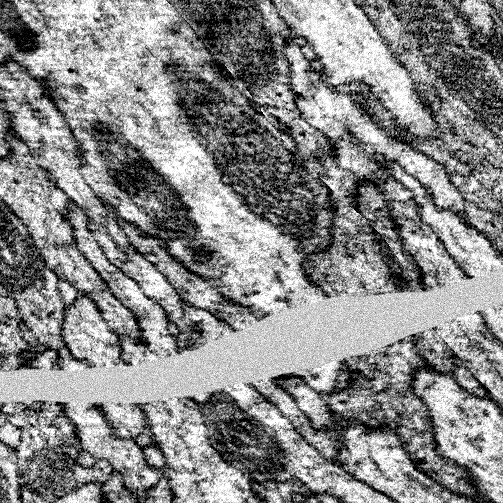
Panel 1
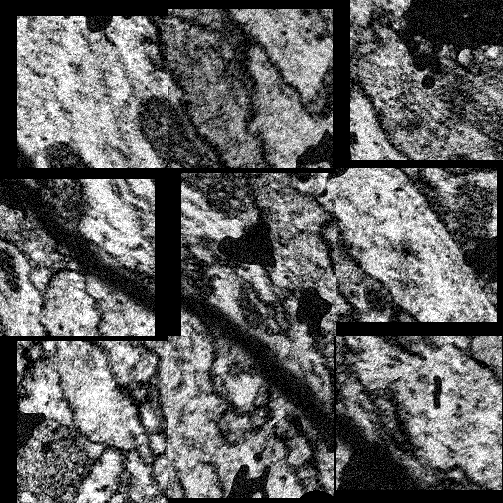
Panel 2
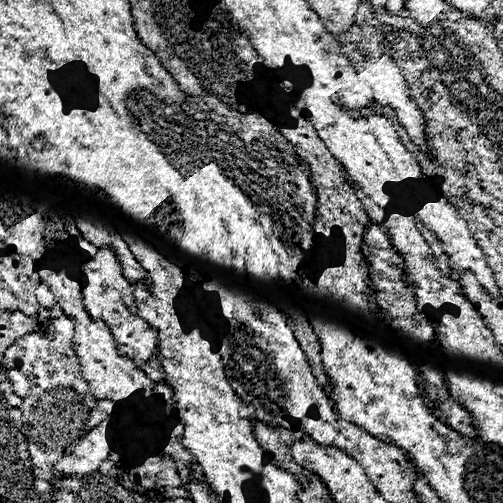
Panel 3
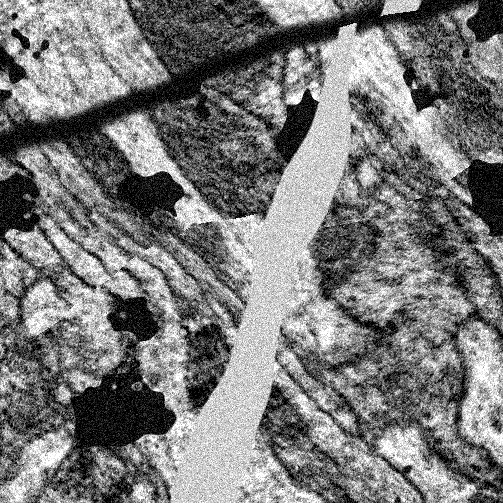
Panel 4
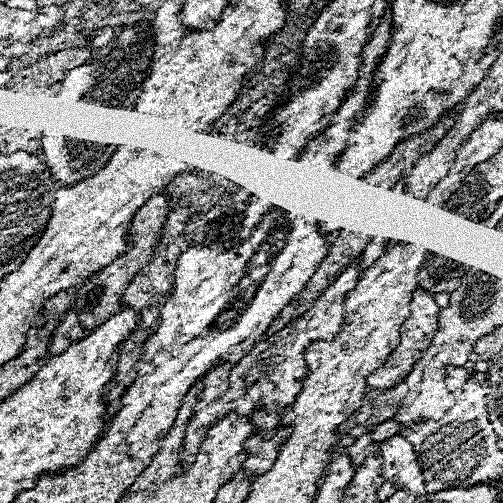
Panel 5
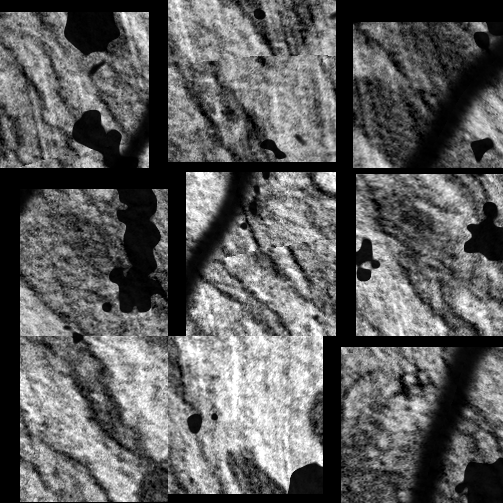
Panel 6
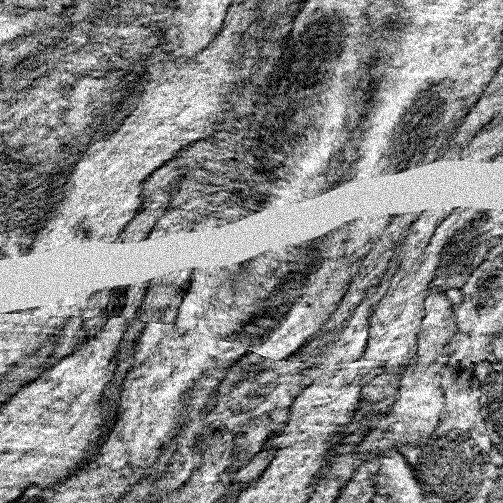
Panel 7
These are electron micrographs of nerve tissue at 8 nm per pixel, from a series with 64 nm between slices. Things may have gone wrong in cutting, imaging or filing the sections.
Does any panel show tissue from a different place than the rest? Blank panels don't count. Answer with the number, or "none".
none

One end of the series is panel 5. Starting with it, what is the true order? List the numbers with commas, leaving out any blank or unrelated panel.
5, 7, 2, 6, 3, 1, 4

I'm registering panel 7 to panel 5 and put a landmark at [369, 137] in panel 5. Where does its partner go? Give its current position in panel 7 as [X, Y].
[379, 152]

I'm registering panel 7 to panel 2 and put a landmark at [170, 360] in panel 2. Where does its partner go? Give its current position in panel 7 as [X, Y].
[331, 403]

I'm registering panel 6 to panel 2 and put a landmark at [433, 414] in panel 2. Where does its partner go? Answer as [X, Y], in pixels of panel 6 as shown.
[143, 405]

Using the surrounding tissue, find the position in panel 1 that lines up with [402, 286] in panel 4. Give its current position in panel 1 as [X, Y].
[366, 290]

